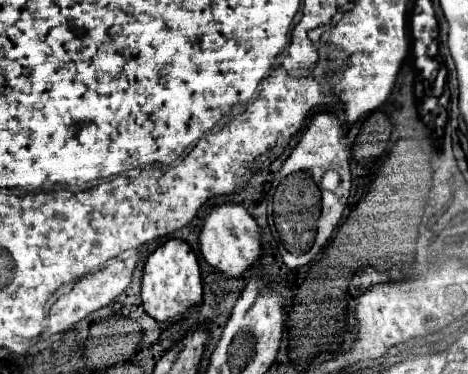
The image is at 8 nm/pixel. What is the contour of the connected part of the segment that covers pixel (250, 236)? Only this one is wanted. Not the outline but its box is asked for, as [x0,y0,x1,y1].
[199,202,261,278]

